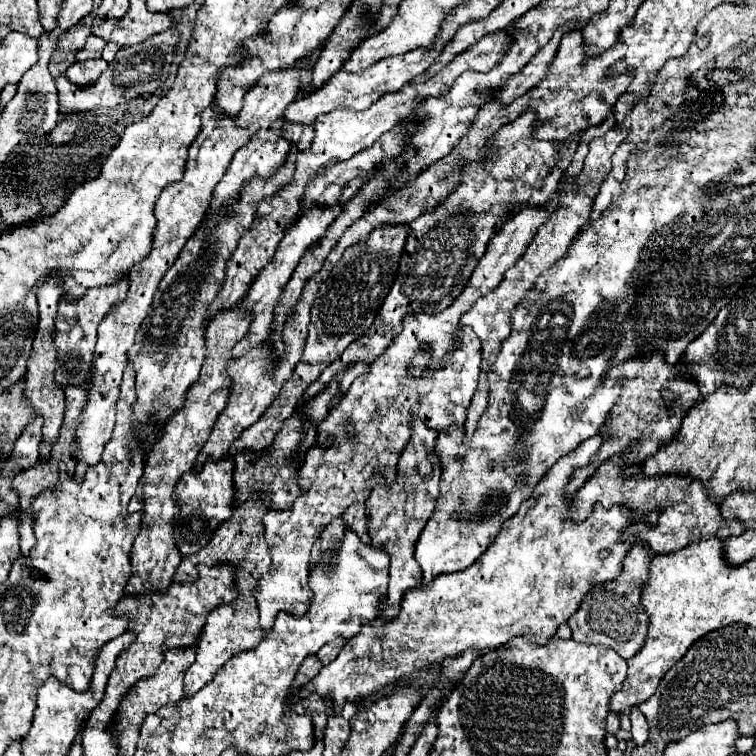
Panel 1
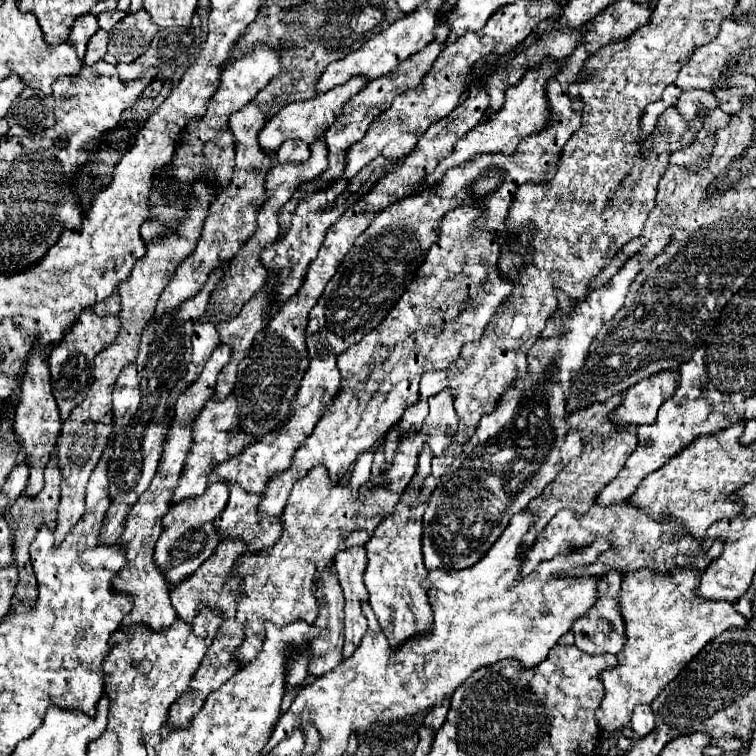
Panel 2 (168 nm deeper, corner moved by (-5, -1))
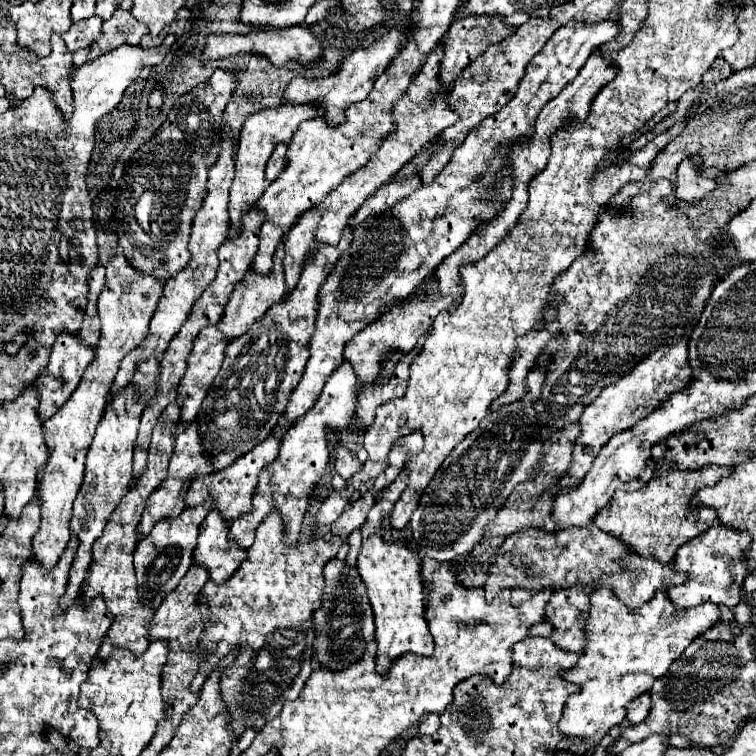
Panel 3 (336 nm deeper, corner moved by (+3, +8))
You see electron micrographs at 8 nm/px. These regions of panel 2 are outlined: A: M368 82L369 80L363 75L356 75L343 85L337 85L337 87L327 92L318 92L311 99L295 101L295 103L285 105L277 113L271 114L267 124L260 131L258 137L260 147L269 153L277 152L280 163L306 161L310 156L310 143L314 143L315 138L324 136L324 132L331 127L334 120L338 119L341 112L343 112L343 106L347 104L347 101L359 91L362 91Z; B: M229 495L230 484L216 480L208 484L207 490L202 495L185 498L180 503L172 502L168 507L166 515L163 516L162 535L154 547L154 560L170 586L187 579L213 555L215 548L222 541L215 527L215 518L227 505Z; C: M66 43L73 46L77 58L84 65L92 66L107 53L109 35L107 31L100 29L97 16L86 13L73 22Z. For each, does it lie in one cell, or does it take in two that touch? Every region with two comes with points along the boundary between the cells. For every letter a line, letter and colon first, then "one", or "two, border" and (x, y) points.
A: two, border (309, 144), (303, 140), (290, 138), (285, 140), (278, 147), (277, 151)
B: one
C: two, border (99, 29), (88, 39), (82, 60)

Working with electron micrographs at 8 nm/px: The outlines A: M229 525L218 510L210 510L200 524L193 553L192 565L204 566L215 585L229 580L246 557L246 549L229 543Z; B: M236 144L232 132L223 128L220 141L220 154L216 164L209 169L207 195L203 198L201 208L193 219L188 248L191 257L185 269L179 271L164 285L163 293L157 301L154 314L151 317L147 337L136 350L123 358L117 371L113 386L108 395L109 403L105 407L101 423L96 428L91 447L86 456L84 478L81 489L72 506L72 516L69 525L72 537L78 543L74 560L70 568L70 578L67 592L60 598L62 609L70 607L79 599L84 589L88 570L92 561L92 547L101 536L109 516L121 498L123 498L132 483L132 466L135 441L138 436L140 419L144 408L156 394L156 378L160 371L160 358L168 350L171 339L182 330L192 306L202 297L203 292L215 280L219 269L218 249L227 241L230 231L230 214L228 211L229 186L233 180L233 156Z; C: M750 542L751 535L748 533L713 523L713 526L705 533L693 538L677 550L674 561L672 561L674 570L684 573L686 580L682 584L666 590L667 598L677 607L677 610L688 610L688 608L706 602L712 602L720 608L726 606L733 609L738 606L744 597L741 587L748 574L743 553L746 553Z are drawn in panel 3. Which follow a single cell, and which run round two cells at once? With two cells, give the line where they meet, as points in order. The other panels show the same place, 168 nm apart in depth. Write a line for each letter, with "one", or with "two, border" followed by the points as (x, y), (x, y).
A: one
B: two, border (158, 360), (150, 357), (140, 363), (135, 368), (130, 383), (119, 389), (109, 400)
C: one

